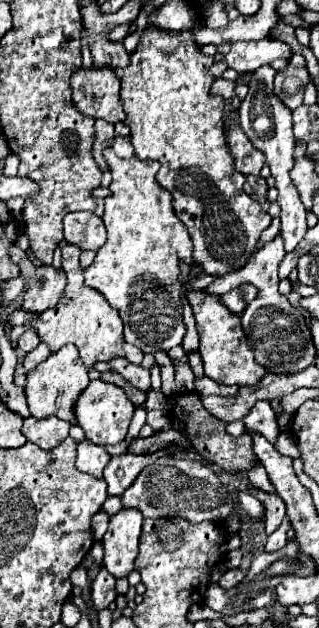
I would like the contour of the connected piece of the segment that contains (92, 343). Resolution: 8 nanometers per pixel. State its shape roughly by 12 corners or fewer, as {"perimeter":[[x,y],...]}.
{"perimeter":[[74,244],[66,288],[42,312],[52,352],[74,344],[86,368],[124,356],[122,320],[84,284]]}

